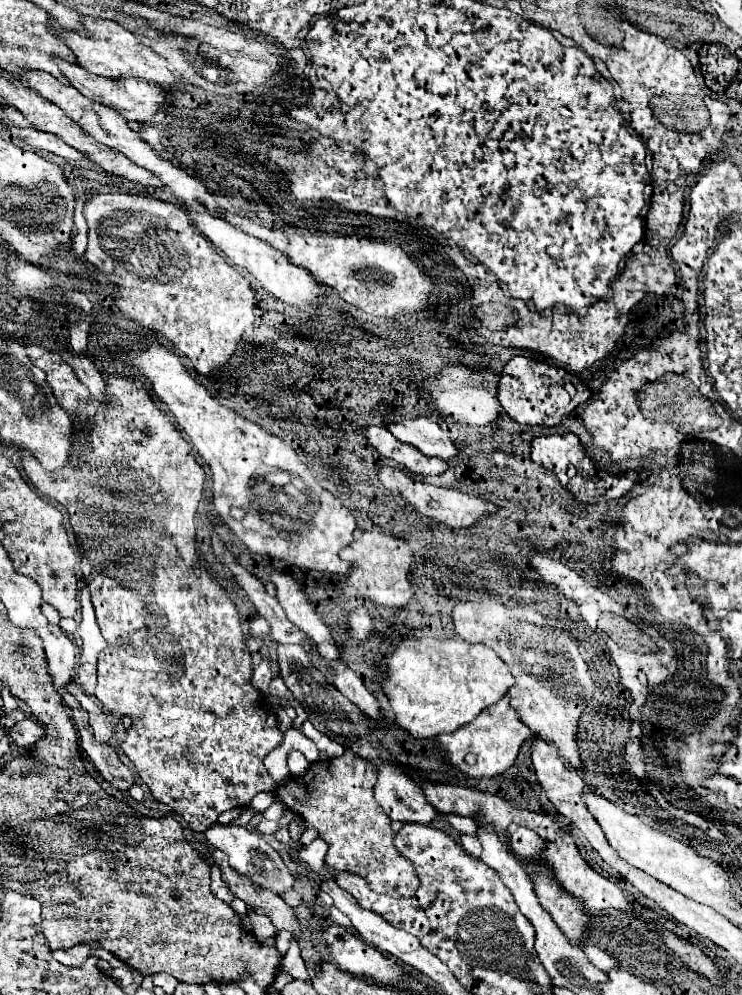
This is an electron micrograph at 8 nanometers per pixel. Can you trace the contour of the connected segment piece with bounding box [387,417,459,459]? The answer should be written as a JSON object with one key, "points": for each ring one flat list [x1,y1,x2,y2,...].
{"points":[[427,417,403,421,399,425,389,425,387,429,399,441,415,445,425,455,435,455,441,459,453,459,459,455,459,447,447,437,447,433,439,427,439,423]]}

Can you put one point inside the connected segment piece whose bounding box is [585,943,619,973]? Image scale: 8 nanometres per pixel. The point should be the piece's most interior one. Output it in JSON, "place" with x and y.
{"place":[596,956]}

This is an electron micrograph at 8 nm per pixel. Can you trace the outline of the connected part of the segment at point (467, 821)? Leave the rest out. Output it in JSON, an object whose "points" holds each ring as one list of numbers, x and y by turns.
{"points":[[447,815,447,821,459,831,459,833,467,833,467,835,475,835,477,827,475,821,471,817,463,817,463,815]]}

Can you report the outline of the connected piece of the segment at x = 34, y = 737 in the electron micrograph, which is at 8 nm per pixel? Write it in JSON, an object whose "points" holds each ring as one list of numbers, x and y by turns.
{"points":[[23,719,21,723,17,723,13,729,9,729,9,735,13,739,13,743,21,749,31,749,35,747,35,743,39,739,43,739,45,729,41,723,35,723,31,719]]}

